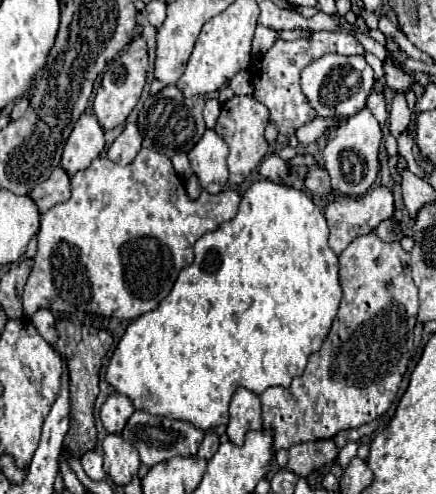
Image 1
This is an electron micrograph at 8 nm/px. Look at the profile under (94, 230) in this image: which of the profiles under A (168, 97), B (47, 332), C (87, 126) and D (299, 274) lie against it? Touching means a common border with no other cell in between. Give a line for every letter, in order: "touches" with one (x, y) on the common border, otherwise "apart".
A: touches (156, 151)
B: touches (41, 308)
C: touches (86, 167)
D: touches (192, 262)

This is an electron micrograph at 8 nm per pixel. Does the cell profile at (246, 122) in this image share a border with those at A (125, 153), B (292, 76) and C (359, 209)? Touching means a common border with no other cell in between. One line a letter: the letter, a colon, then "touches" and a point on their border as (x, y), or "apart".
A: apart
B: touches (263, 104)
C: apart

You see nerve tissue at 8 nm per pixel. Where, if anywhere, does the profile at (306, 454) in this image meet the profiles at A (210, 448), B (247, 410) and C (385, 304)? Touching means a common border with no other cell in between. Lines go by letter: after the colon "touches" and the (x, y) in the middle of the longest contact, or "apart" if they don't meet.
A: apart
B: apart
C: touches (309, 441)

